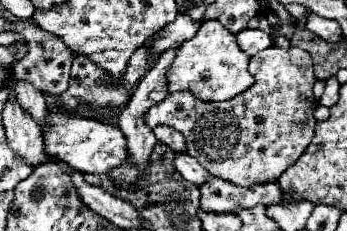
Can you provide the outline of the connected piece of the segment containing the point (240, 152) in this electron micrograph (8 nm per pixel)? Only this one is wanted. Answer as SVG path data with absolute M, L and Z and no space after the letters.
M271 46L250 58L249 72L255 76L255 84L227 102L197 102L191 92L173 92L161 104L151 108L145 114L147 126L155 128L159 124L167 124L179 130L185 136L189 154L203 164L213 176L229 180L237 186L255 186L277 182L279 176L293 166L305 148L311 144L315 136L315 98L313 98L313 62L311 54L303 48L283 50L279 46Z

